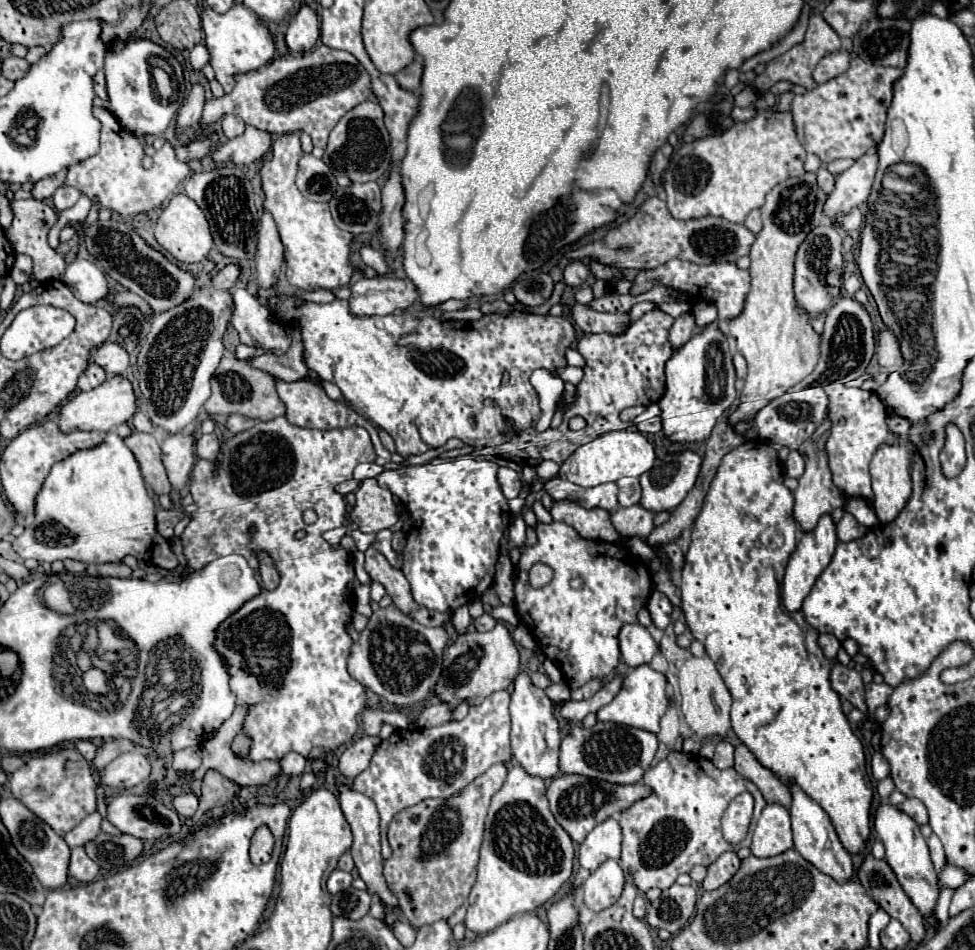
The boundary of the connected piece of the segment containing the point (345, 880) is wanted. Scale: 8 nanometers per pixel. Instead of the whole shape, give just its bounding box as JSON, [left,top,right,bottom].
[326,869,352,895]

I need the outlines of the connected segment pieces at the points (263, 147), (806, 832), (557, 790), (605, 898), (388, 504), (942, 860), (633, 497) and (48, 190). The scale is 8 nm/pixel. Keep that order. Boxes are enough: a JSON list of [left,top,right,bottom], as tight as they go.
[[212,127,272,165],[790,785,854,883],[546,773,650,843],[582,859,624,911],[350,479,398,533],[928,835,946,869],[616,477,642,507],[32,169,66,201]]

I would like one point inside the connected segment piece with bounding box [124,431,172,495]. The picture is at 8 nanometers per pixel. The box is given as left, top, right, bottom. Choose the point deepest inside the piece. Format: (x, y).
(145, 447)

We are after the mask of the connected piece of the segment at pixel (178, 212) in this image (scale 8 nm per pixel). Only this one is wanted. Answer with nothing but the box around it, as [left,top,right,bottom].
[156,195,214,263]

